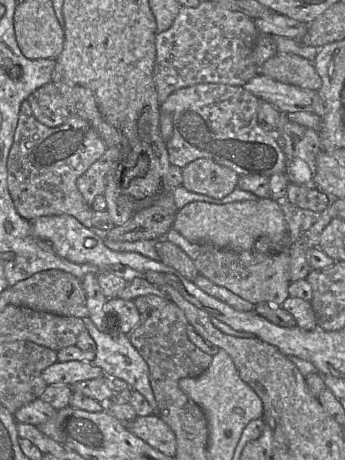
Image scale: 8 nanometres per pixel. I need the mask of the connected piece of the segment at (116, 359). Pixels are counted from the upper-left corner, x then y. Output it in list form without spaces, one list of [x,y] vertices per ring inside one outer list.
[[[89,317],[83,320],[85,329],[96,343],[95,359],[92,363],[100,367],[104,375],[127,382],[132,390],[139,392],[147,400],[155,414],[158,414],[157,401],[150,384],[149,367],[131,344],[129,336],[103,333]]]

